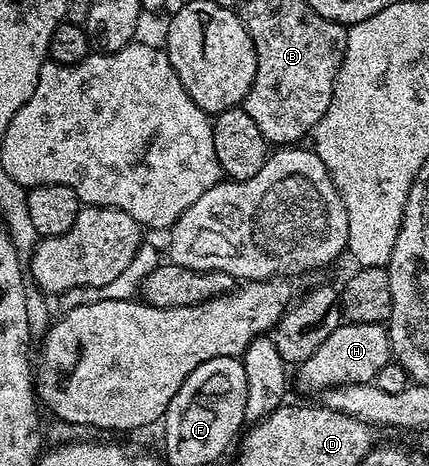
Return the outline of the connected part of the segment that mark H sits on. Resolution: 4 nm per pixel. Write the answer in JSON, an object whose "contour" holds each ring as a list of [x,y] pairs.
{"contour":[[[343,323],[297,366],[298,385],[315,395],[341,385],[369,385],[376,371],[380,371],[380,367],[387,365],[391,359],[390,335],[385,324]]]}

